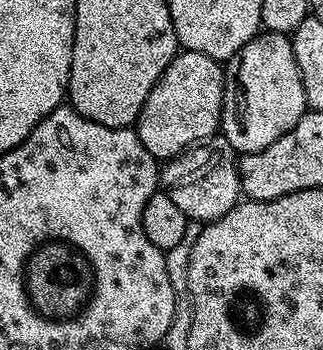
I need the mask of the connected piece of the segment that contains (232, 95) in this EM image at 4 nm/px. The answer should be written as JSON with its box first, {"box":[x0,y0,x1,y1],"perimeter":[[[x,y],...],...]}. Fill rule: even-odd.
{"box":[220,30,306,155],"perimeter":[[[262,30],[235,57],[228,60],[225,72],[225,96],[221,110],[220,134],[233,146],[234,151],[241,155],[250,155],[256,151],[267,149],[279,137],[283,137],[304,117],[306,113],[303,97],[303,81],[299,77],[299,65],[295,61],[293,40],[289,35]]]}

